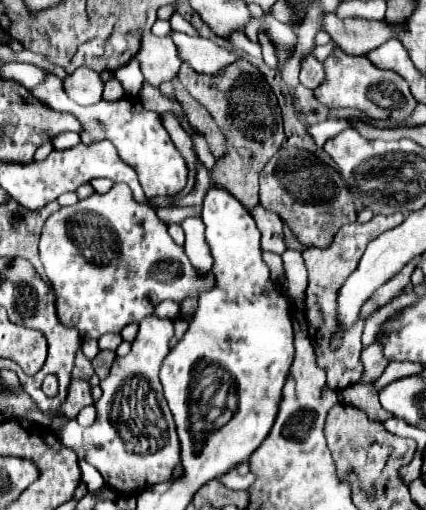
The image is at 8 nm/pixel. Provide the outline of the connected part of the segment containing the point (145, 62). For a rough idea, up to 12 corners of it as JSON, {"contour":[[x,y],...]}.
{"contour":[[139,32],[135,58],[145,80],[159,86],[181,68],[171,38]]}

